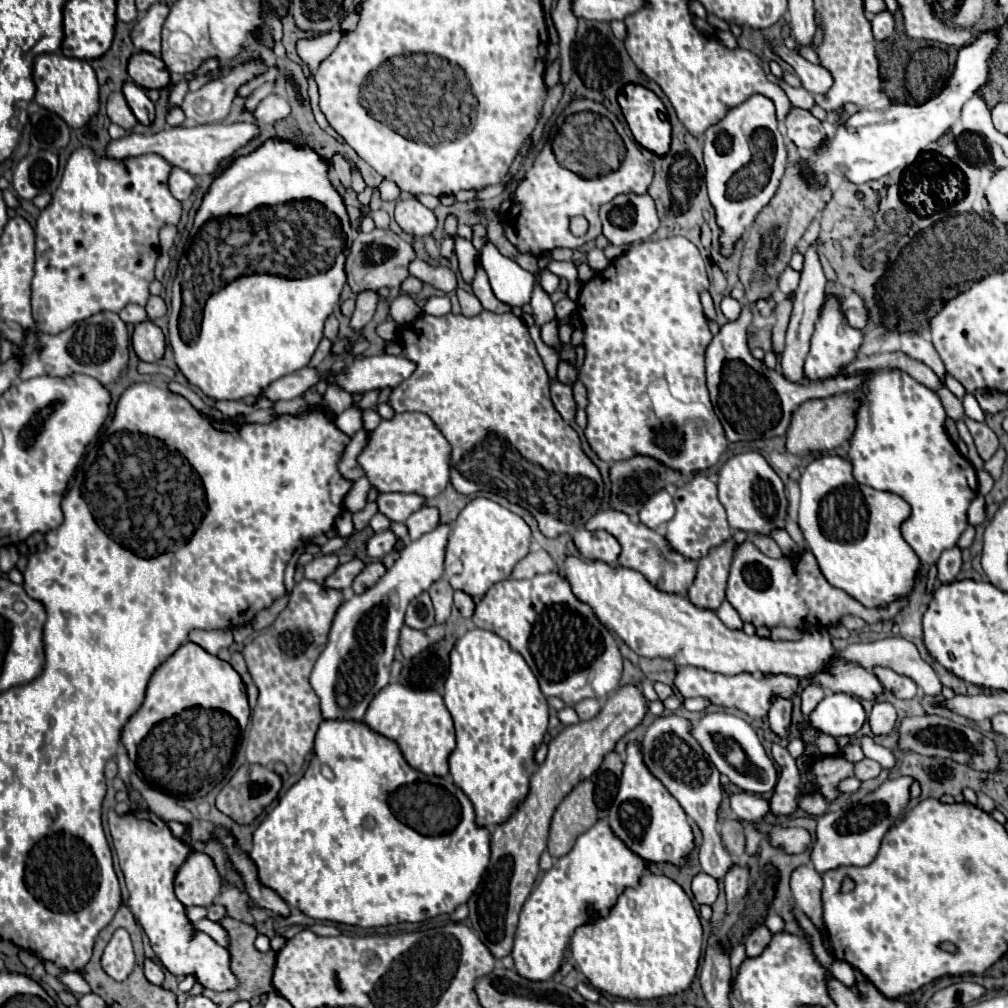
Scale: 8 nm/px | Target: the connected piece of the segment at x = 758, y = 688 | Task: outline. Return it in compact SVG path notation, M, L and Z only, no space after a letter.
M681 666L675 678L675 686L679 688L679 692L685 698L693 698L693 696L705 696L711 700L711 704L719 704L719 706L727 706L727 708L739 708L741 712L745 712L751 718L763 718L775 696L783 696L783 698L791 698L799 686L799 678L795 676L751 676L751 674L743 674L743 676L719 676L713 672L707 672L703 668L691 668L691 666Z

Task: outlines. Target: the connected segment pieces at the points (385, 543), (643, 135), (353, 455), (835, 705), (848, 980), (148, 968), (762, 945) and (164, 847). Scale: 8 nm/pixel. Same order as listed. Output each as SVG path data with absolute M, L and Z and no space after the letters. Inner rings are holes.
M383 530L379 534L373 534L367 542L367 554L371 558L383 558L385 554L389 554L395 546L395 534L389 532L389 530Z
M627 84L619 94L619 106L635 140L655 156L665 156L671 148L671 124L663 102L651 90Z
M359 430L351 440L349 444L345 446L343 454L341 454L341 460L337 464L339 468L339 474L345 478L345 480L355 481L363 476L363 470L357 463L357 457L363 450L363 444L367 442L367 430Z
M827 694L811 712L811 726L829 736L855 736L865 724L865 710L855 696L849 694Z
M835 960L829 971L834 978L845 984L845 986L851 988L855 984L855 972L847 962Z
M145 958L143 968L144 974L151 984L157 984L157 986L159 986L159 984L164 981L164 972L151 958Z
M755 926L753 932L745 940L745 954L747 958L757 958L767 948L771 940L771 932L765 926Z
M111 810L109 830L129 890L127 906L149 936L161 964L175 976L195 974L199 984L205 988L219 992L237 988L238 982L229 970L229 952L203 932L195 932L195 938L191 938L193 930L185 916L185 906L173 894L177 866L181 866L189 856L189 844L177 840L167 824L149 810L129 812L125 816Z

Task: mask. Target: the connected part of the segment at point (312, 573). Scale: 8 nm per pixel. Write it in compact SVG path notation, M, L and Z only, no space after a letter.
M323 554L313 558L311 562L305 564L305 578L321 584L335 568L339 566L339 560L335 554Z

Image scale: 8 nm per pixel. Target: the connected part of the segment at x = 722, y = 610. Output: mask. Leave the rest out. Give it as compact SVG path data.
M727 600L719 606L717 616L719 616L719 618L721 618L721 622L723 622L727 628L731 628L731 630L739 630L739 628L743 626L743 622L741 622L739 614L735 612L735 608L731 608L731 604L727 604Z

